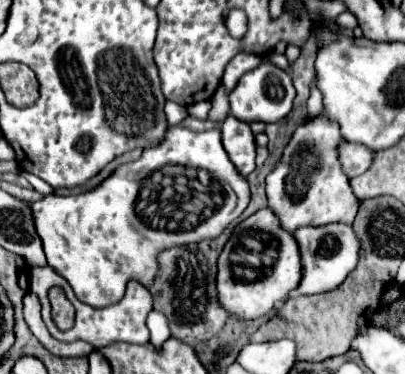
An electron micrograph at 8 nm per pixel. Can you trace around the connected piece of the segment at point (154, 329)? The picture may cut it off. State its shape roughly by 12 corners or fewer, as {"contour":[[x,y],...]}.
{"contour":[[152,311],[148,315],[150,343],[160,347],[170,337],[166,317]]}

